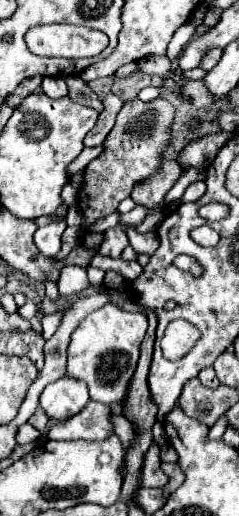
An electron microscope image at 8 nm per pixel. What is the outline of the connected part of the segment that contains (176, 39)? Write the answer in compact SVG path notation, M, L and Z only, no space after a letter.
M187 22L177 29L167 47L166 54L170 61L178 58L184 45L191 39L195 30L196 26L191 22Z

